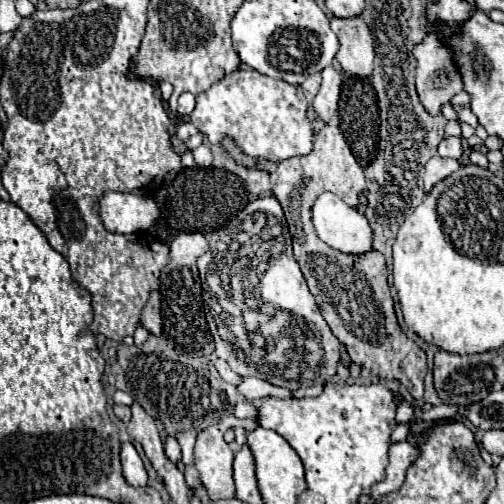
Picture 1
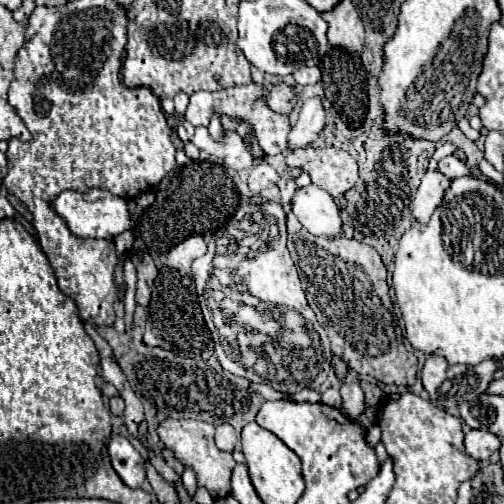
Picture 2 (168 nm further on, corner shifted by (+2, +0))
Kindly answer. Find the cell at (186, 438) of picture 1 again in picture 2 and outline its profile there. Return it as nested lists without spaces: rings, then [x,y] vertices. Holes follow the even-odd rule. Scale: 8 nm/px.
[[[185,467],[181,477],[183,477],[183,485],[185,485],[187,493],[193,497],[193,493],[195,493],[195,487],[197,487],[197,477],[193,475],[193,469],[191,469],[191,467]]]

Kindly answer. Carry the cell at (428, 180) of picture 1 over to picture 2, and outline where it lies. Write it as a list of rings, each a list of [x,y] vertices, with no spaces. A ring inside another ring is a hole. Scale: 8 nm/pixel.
[[[427,171],[421,179],[421,185],[417,189],[415,201],[413,201],[413,217],[421,223],[427,223],[435,207],[441,205],[443,193],[449,187],[449,179],[441,175],[441,171]]]

